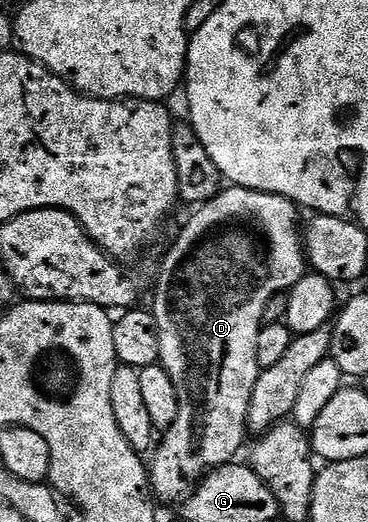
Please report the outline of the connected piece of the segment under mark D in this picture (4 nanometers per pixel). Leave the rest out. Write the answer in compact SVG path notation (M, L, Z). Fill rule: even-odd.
M235 185L221 190L209 203L197 206L196 211L188 219L188 224L180 231L180 236L172 243L172 248L168 251L168 256L164 259L164 264L160 267L160 280L156 283L156 300L150 304L150 310L156 317L158 325L158 341L160 345L159 366L170 373L170 381L174 381L174 389L178 389L178 417L174 417L174 425L170 425L168 431L163 432L164 439L155 448L156 456L150 459L150 478L152 480L152 490L157 500L165 499L172 503L183 501L190 494L190 487L184 484L184 479L199 481L210 471L223 467L235 460L240 451L240 446L244 443L244 435L249 434L248 430L248 410L250 409L250 397L254 393L254 385L258 381L261 368L258 365L258 333L264 323L264 310L270 301L270 297L291 291L294 285L298 285L300 278L306 273L306 239L302 234L302 223L300 227L300 215L295 203L291 203L286 197L281 195L267 195L261 191L251 191L245 187Z

